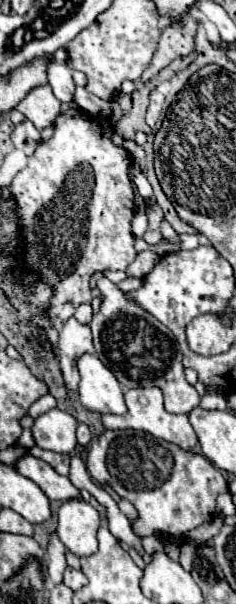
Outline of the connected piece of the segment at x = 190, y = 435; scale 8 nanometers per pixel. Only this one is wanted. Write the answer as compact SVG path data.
M157 386L153 388L131 388L125 392L125 404L127 404L127 412L123 416L115 416L115 414L103 414L101 420L105 424L105 428L109 430L125 430L125 428L133 428L133 430L143 430L153 434L155 438L163 438L167 442L173 442L177 446L181 446L183 450L189 450L197 444L197 434L189 422L189 418L185 414L169 414L163 404L161 404L161 390Z

